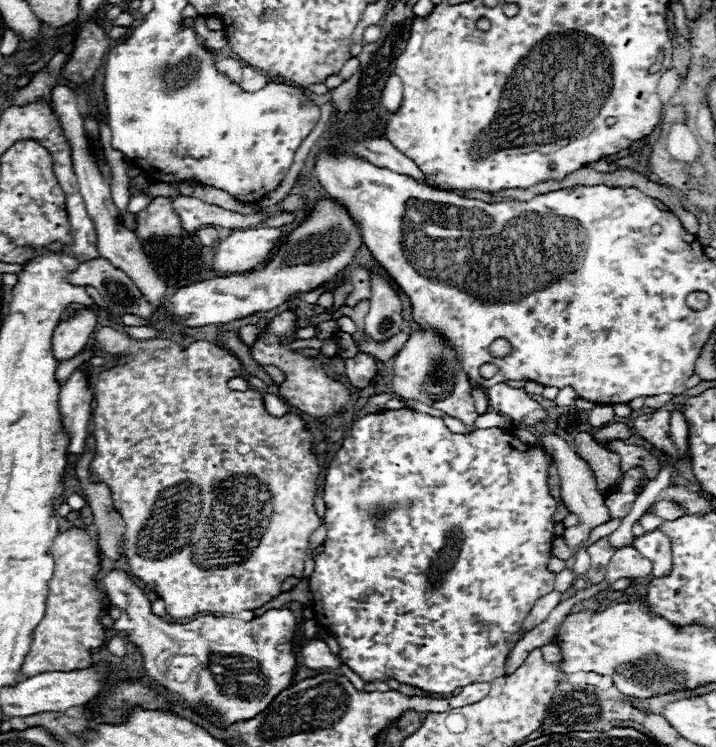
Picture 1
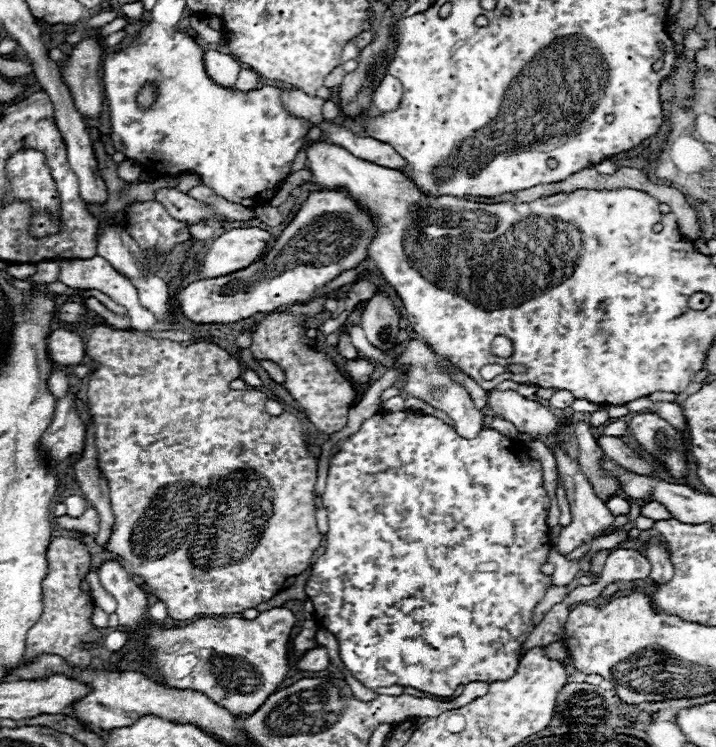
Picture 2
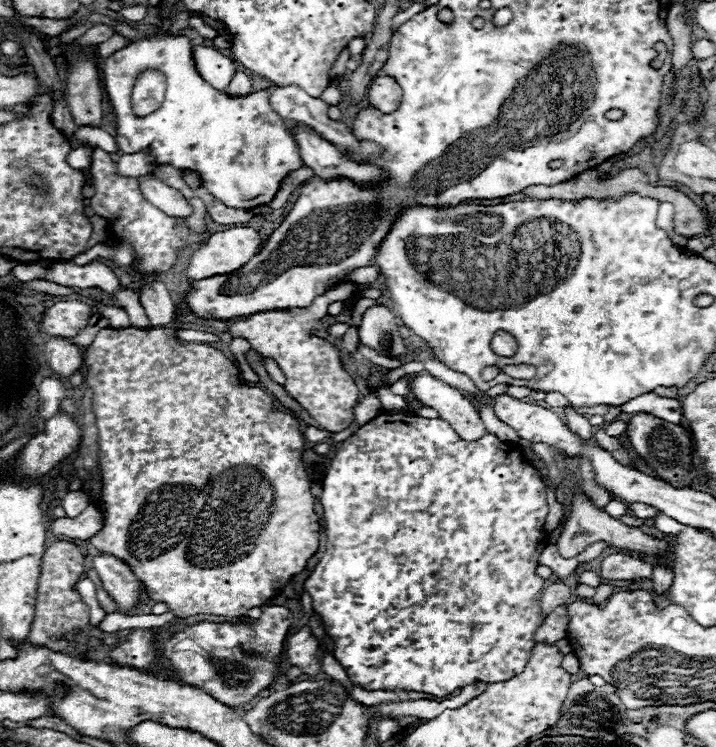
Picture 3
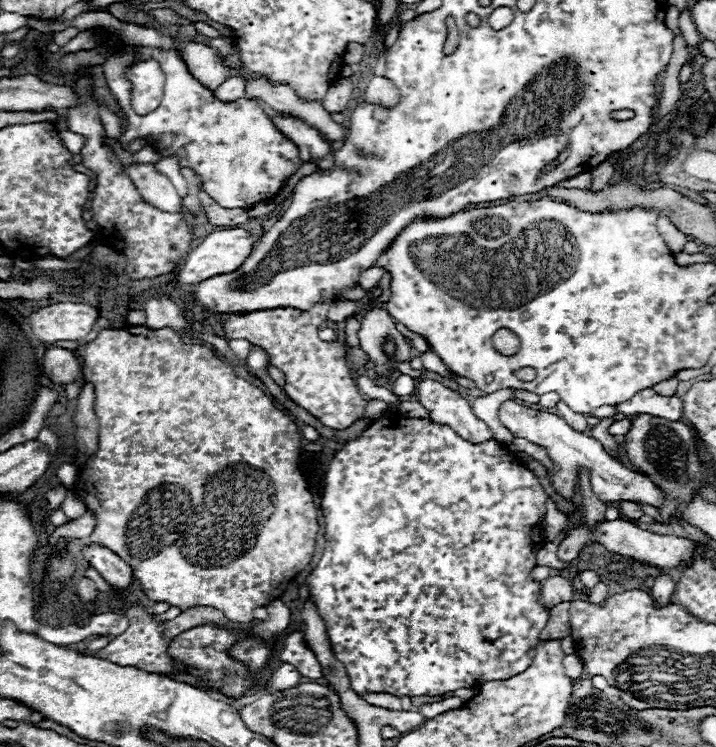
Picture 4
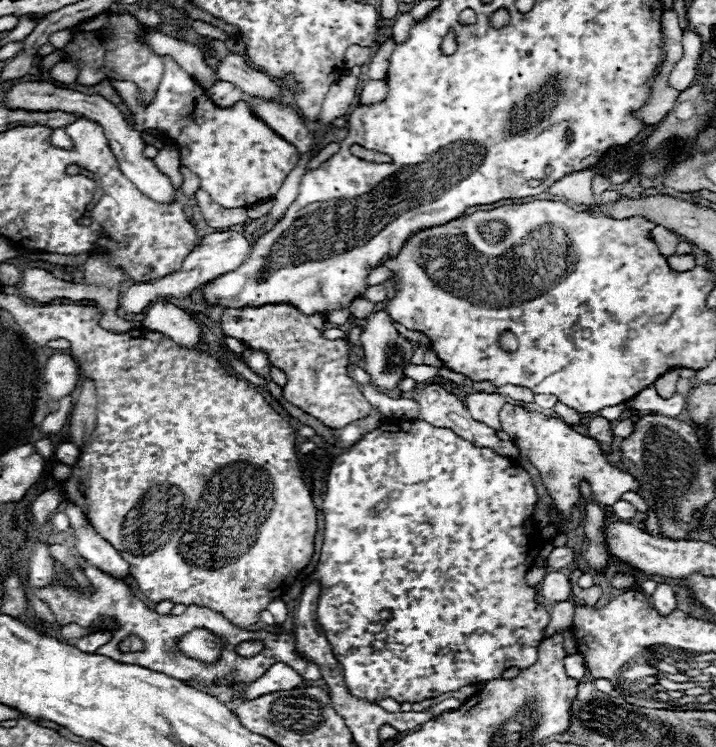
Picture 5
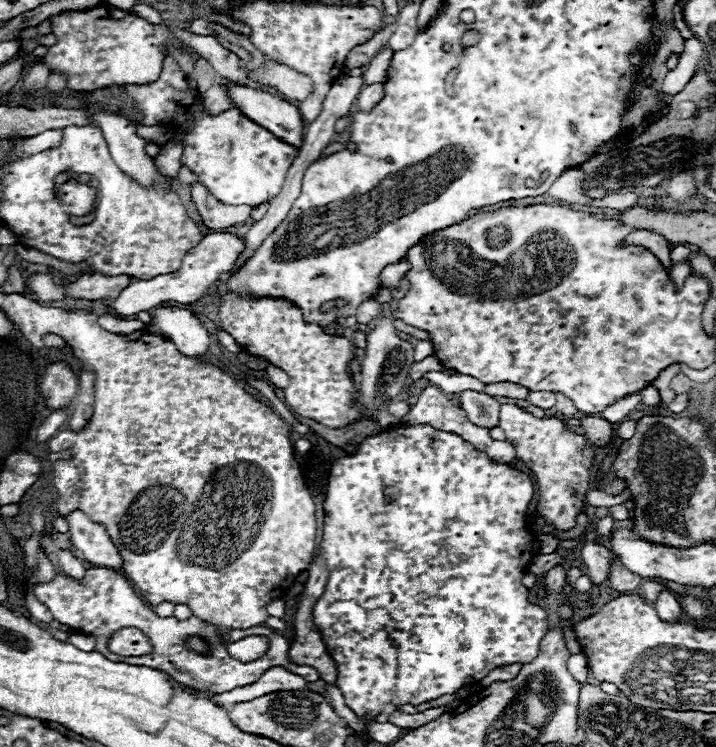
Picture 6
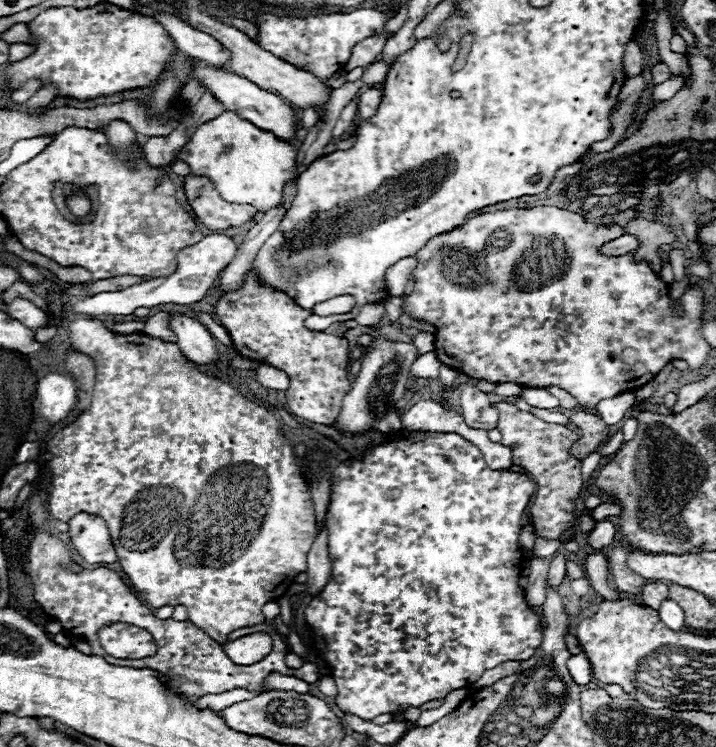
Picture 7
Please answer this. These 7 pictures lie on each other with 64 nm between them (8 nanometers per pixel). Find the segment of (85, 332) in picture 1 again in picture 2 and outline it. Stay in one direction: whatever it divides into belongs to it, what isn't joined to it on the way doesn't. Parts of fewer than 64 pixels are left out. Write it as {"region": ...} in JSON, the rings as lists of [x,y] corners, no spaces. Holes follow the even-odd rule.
{"region":[[[54,328],[48,338],[48,356],[58,366],[78,366],[84,362],[86,346],[80,330]]]}

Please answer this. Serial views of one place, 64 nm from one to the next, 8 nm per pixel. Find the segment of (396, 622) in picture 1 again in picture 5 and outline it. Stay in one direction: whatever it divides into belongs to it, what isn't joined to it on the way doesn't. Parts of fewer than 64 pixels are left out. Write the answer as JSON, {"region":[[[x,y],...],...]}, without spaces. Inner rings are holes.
{"region":[[[388,418],[378,428],[364,434],[360,442],[334,458],[326,486],[328,490],[322,502],[326,520],[324,546],[320,562],[312,574],[312,578],[320,582],[316,616],[324,628],[324,634],[328,636],[328,642],[332,644],[336,660],[344,668],[348,690],[356,698],[368,702],[378,702],[380,698],[394,698],[396,702],[420,702],[426,698],[436,698],[444,692],[460,690],[462,686],[496,680],[508,668],[524,670],[536,662],[538,644],[544,638],[544,628],[550,622],[550,614],[536,602],[538,590],[528,586],[524,580],[542,548],[540,536],[534,534],[534,508],[540,498],[532,476],[524,468],[516,466],[508,456],[496,454],[492,448],[478,448],[468,440],[462,440],[448,428],[438,428],[424,420]]]}

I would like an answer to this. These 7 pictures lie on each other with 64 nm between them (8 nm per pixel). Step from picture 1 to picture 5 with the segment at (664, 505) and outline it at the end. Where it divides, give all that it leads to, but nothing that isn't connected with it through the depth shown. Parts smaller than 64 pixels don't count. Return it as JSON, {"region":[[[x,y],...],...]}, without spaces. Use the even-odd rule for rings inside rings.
{"region":[[[618,500],[618,502],[612,506],[612,512],[614,512],[614,516],[616,516],[618,520],[630,520],[630,518],[636,516],[636,508],[634,508],[630,502],[626,502],[626,500]]]}

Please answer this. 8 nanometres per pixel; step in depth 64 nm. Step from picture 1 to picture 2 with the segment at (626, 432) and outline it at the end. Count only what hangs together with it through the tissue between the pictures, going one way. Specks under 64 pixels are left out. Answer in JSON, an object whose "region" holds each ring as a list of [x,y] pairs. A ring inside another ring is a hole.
{"region":[[[616,420],[616,422],[610,422],[608,426],[604,426],[606,436],[624,436],[626,430],[628,430],[628,424],[622,420]]]}

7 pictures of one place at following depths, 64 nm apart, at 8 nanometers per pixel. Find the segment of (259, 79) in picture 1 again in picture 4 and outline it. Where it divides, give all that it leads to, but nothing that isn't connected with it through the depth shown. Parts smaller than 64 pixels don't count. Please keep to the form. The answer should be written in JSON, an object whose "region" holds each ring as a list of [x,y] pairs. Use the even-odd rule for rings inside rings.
{"region":[[[232,76],[214,92],[220,96],[220,100],[238,100],[246,96],[246,82],[242,76]]]}

